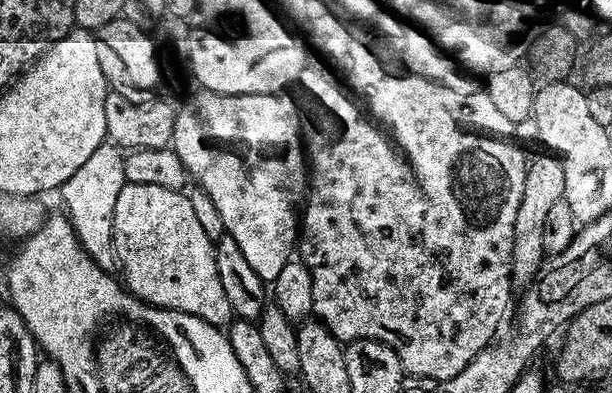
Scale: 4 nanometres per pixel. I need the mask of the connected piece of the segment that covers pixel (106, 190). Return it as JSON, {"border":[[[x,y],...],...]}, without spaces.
{"border":[[[109,141],[104,142],[80,165],[80,169],[72,175],[70,181],[60,188],[65,207],[63,210],[83,250],[102,271],[110,274],[118,267],[111,233],[112,213],[115,212],[116,199],[125,183],[122,161],[121,150]]]}

